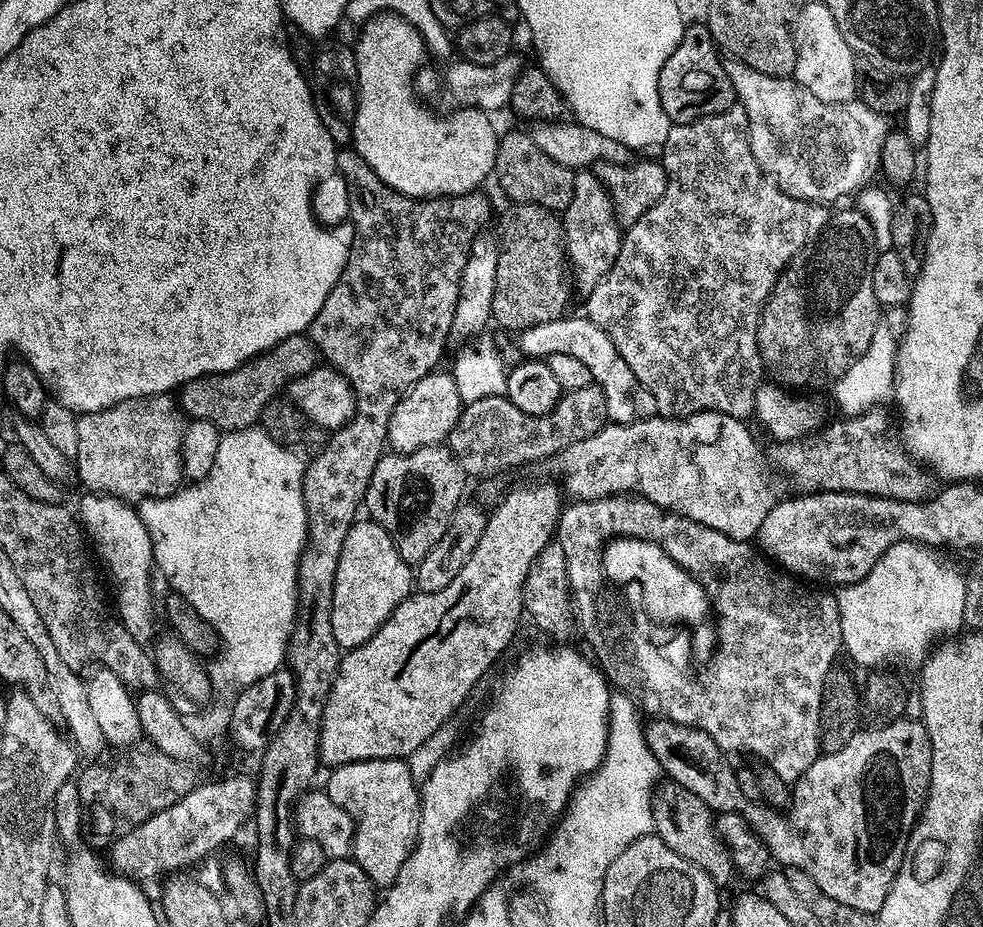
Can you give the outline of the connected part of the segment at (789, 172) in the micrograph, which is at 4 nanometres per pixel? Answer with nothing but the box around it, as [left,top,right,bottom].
[726,59,890,202]

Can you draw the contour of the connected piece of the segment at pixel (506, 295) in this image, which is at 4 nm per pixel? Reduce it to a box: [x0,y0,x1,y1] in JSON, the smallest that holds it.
[491,203,564,332]

